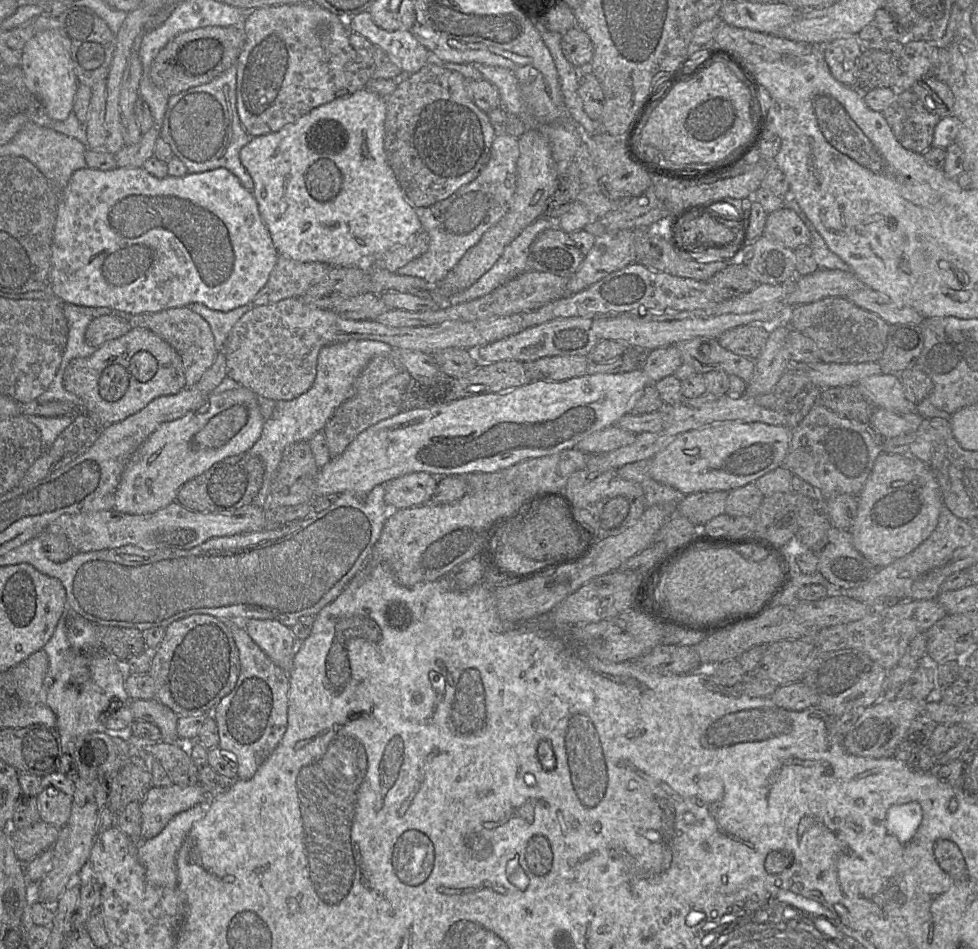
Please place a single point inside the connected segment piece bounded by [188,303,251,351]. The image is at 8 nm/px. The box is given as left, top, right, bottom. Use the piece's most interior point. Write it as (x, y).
(221, 323)

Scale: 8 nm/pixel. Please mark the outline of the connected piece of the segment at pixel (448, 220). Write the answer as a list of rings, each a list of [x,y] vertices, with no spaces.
[[[508,134],[496,135],[490,157],[483,171],[470,183],[463,185],[450,197],[425,208],[416,208],[422,225],[429,237],[427,251],[397,270],[397,274],[422,278],[435,284],[461,260],[465,253],[476,245],[481,237],[507,213],[517,187],[517,162],[519,159],[519,138]]]

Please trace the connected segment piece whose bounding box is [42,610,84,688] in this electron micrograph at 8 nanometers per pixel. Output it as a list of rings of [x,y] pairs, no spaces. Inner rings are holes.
[[[66,610],[59,619],[48,643],[42,648],[47,653],[49,661],[47,673],[43,680],[43,686],[45,688],[50,688],[52,686],[58,674],[77,656],[77,654],[84,654],[74,650],[68,642],[66,634],[67,616],[68,610]]]

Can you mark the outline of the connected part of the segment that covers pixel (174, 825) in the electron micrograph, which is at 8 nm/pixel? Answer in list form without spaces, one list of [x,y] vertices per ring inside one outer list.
[[[205,803],[197,804],[178,813],[159,834],[139,844],[138,858],[152,886],[177,887],[177,854],[194,823],[205,815],[205,808]]]

